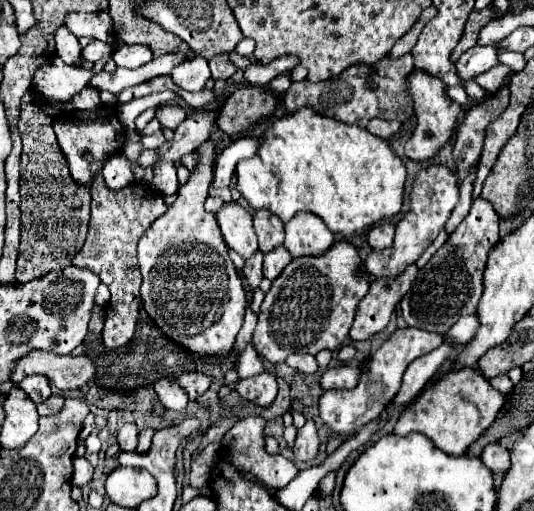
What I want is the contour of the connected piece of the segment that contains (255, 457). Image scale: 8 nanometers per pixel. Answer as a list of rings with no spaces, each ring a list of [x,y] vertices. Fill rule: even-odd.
[[[260,416],[242,418],[242,420],[234,422],[234,426],[224,434],[222,446],[232,446],[232,454],[236,454],[236,466],[244,466],[244,470],[248,470],[248,474],[256,476],[264,486],[280,490],[280,488],[286,488],[288,482],[298,474],[298,468],[292,460],[288,460],[284,456],[270,456],[264,450],[264,428],[266,428],[266,420]]]

